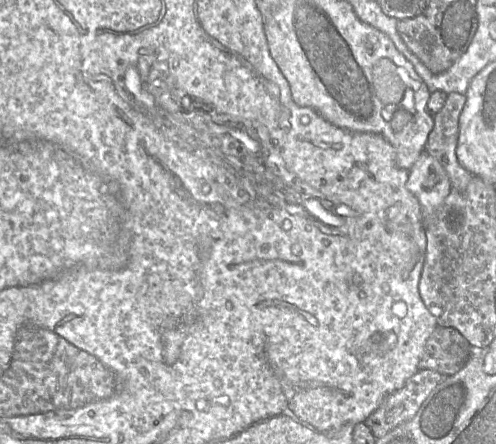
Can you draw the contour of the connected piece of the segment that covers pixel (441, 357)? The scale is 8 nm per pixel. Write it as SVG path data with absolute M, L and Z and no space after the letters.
M437 326L426 341L419 370L430 369L452 376L466 364L470 348L455 328Z

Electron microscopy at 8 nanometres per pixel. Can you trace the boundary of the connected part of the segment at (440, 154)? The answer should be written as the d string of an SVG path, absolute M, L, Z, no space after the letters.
M449 93L443 108L433 116L434 127L429 134L425 151L446 171L451 189L464 192L473 176L458 162L456 147L459 136L459 117L466 103L466 95Z

